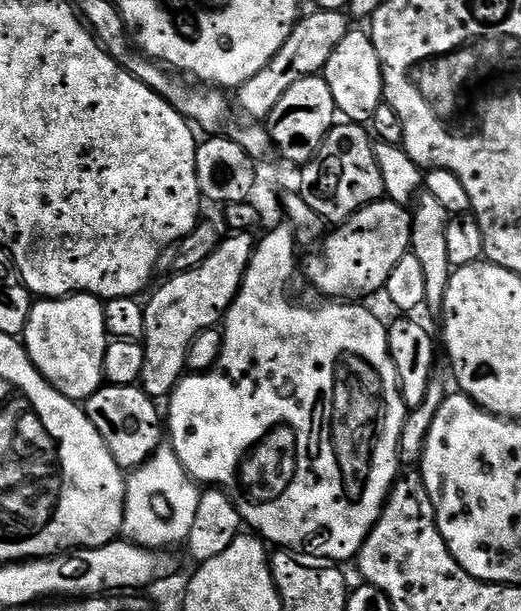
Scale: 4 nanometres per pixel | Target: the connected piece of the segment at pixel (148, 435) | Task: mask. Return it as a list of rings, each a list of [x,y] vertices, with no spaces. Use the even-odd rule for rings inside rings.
[[[140,384],[102,385],[95,395],[84,402],[85,414],[95,423],[99,435],[107,443],[115,463],[122,471],[137,469],[163,445],[163,413],[157,410],[158,402],[146,395]]]

